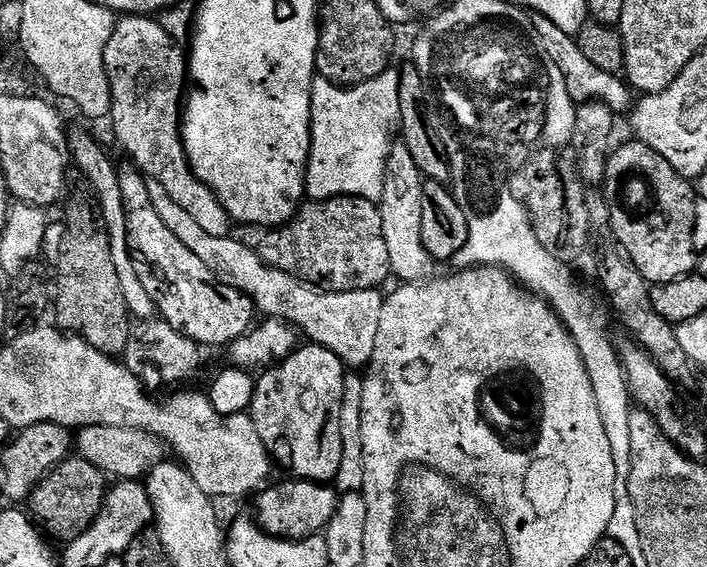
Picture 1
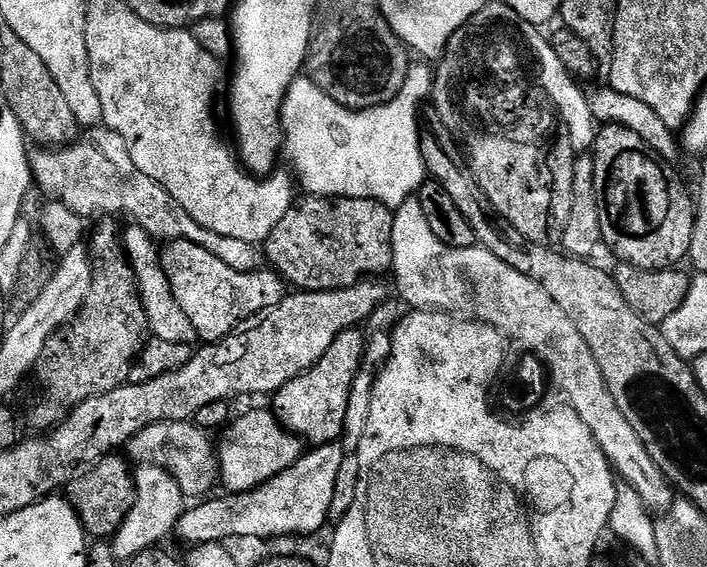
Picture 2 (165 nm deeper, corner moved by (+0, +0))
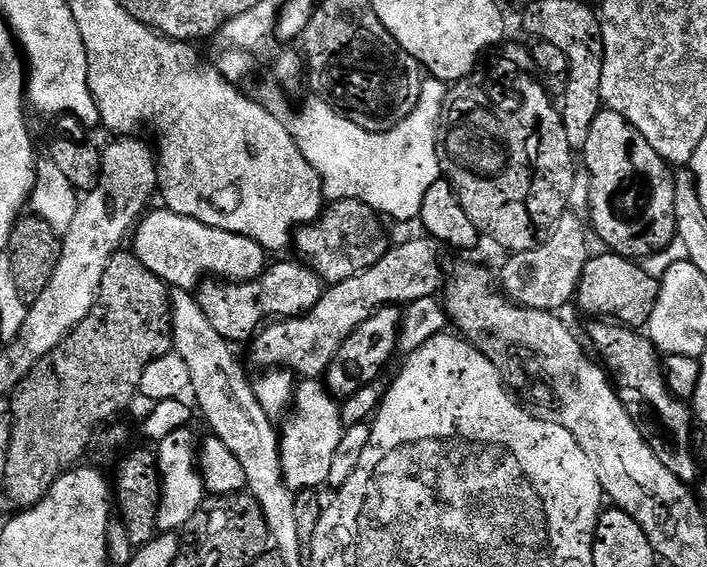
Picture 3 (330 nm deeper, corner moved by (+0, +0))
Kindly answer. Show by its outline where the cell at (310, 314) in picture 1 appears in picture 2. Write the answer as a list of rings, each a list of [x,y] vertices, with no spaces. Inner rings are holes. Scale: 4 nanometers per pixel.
[[[92,126],[67,147],[36,151],[30,156],[35,187],[40,187],[49,201],[65,204],[74,210],[74,214],[85,218],[101,214],[108,218],[125,216],[125,221],[141,227],[156,242],[189,240],[210,250],[210,254],[222,258],[226,266],[234,266],[234,270],[239,272],[258,272],[265,267],[266,257],[257,245],[241,242],[238,238],[222,238],[222,234],[214,234],[198,226],[198,222],[194,222],[194,218],[190,218],[190,214],[170,198],[168,191],[158,186],[154,178],[146,178],[146,174],[134,166],[134,158],[130,158],[126,142],[108,128]]]

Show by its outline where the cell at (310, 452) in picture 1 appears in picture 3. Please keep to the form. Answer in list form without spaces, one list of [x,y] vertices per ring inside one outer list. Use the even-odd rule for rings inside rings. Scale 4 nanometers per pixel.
[[[399,307],[378,309],[342,346],[338,346],[338,354],[330,362],[326,373],[326,387],[333,396],[337,398],[347,398],[356,391],[362,390],[370,383],[381,379],[380,371],[388,364],[388,359],[396,352],[396,344],[401,343],[400,321],[402,312]]]

